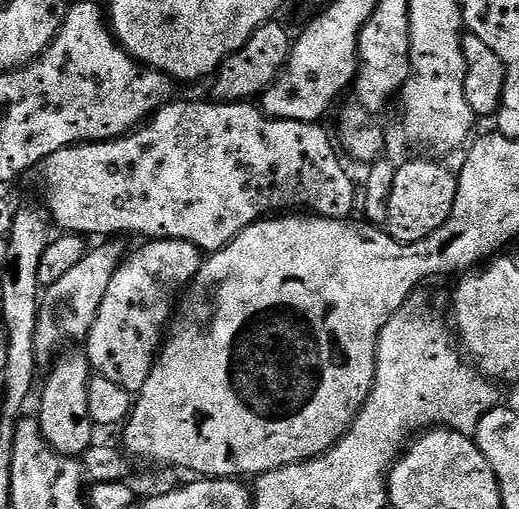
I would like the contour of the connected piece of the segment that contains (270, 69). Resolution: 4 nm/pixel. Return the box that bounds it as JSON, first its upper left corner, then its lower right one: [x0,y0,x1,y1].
[211,20,293,102]

